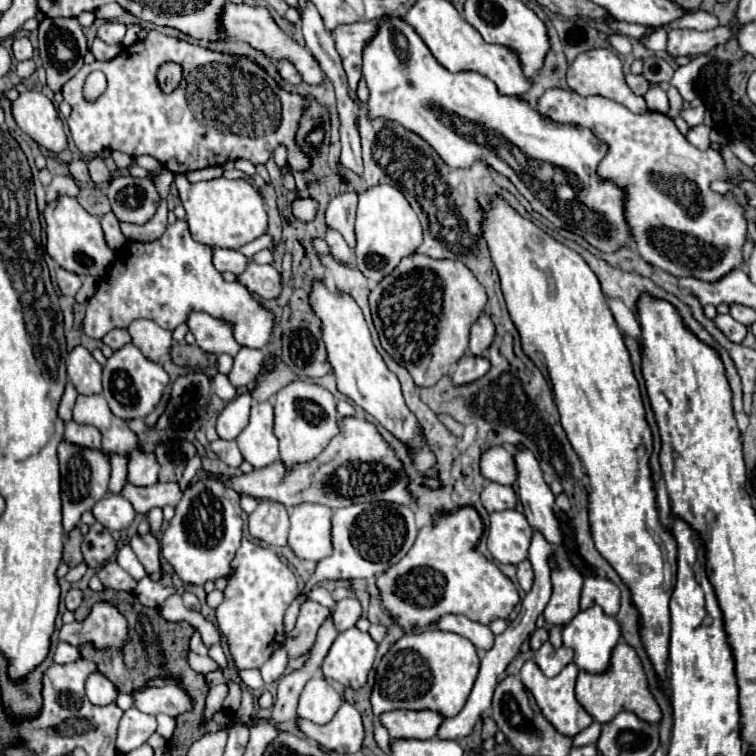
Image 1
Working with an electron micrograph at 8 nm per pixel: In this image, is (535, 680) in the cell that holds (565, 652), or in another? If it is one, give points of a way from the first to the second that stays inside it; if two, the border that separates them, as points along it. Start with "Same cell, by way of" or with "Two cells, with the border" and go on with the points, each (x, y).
Two cells, with the border (532, 658), (539, 666), (539, 669), (550, 678), (556, 677), (569, 663), (573, 662)

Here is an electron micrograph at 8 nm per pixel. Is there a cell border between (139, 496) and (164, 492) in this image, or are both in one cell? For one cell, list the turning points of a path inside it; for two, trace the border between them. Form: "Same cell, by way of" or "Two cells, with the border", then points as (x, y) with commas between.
Same cell, by way of (150, 503)

